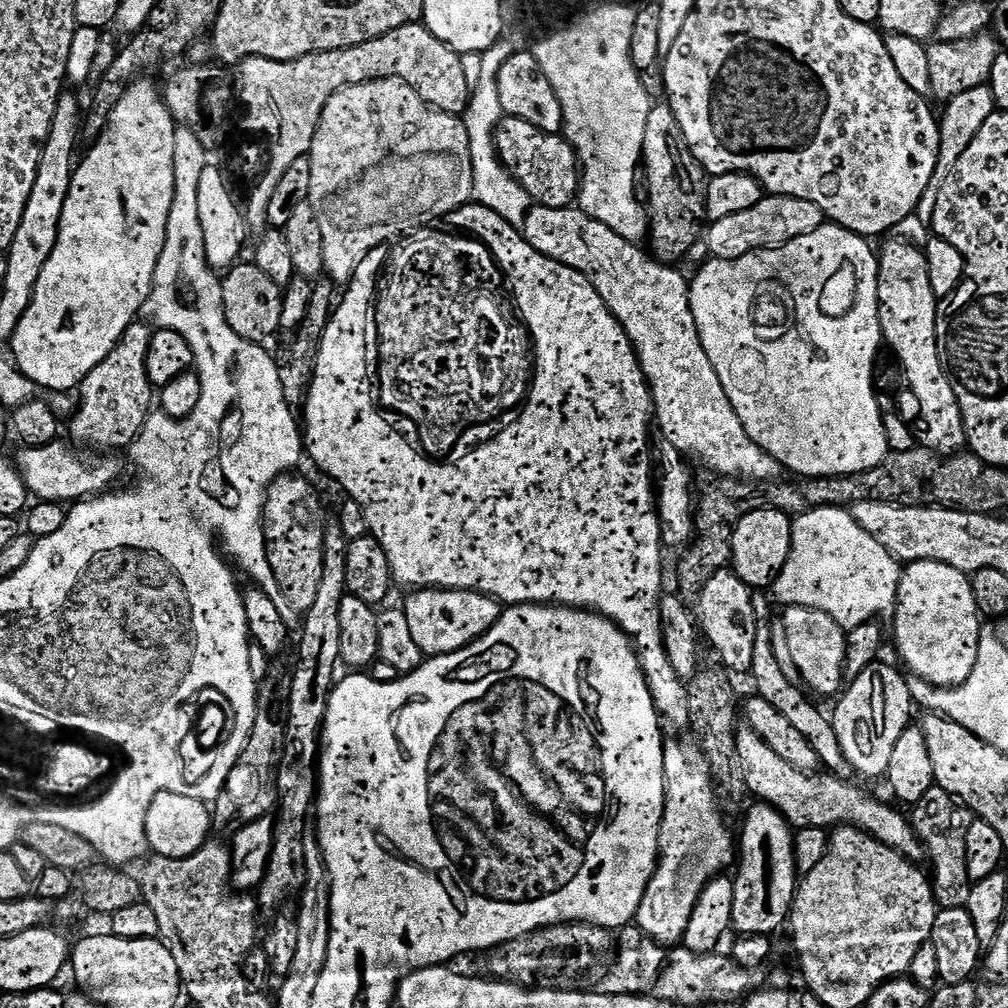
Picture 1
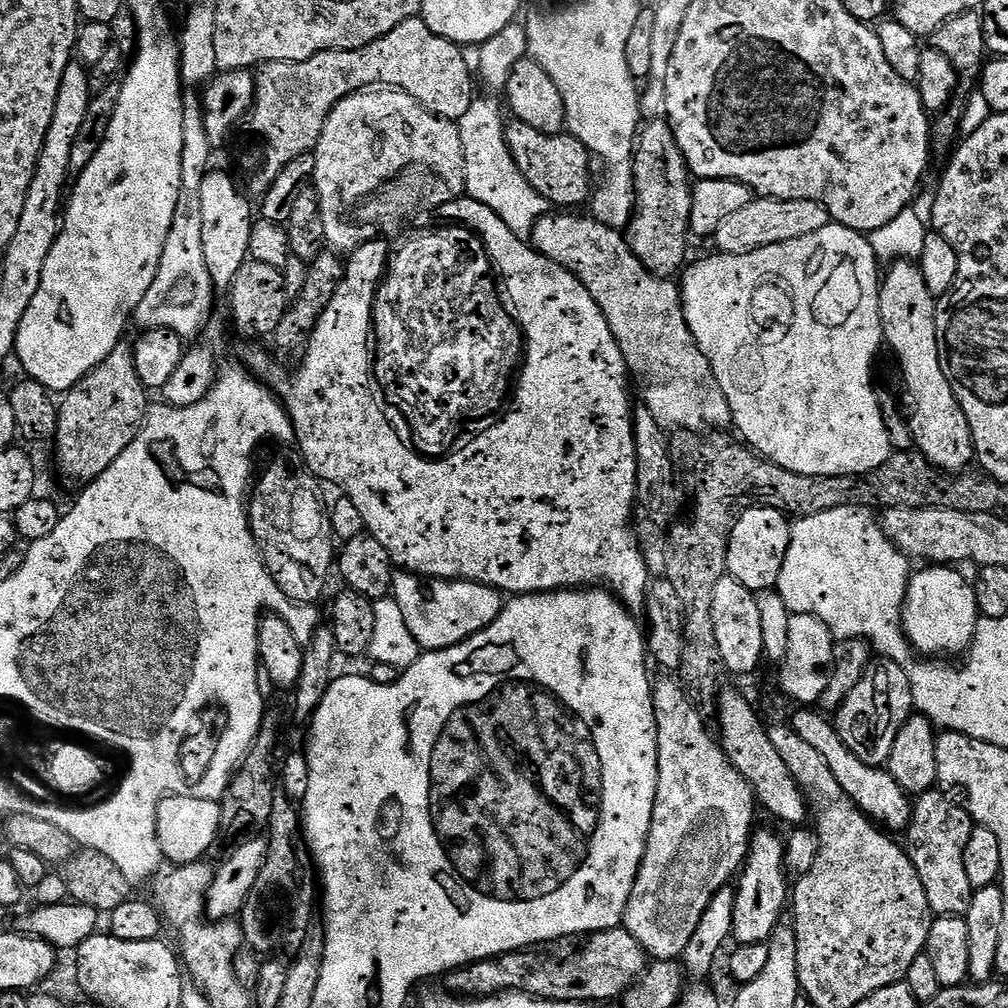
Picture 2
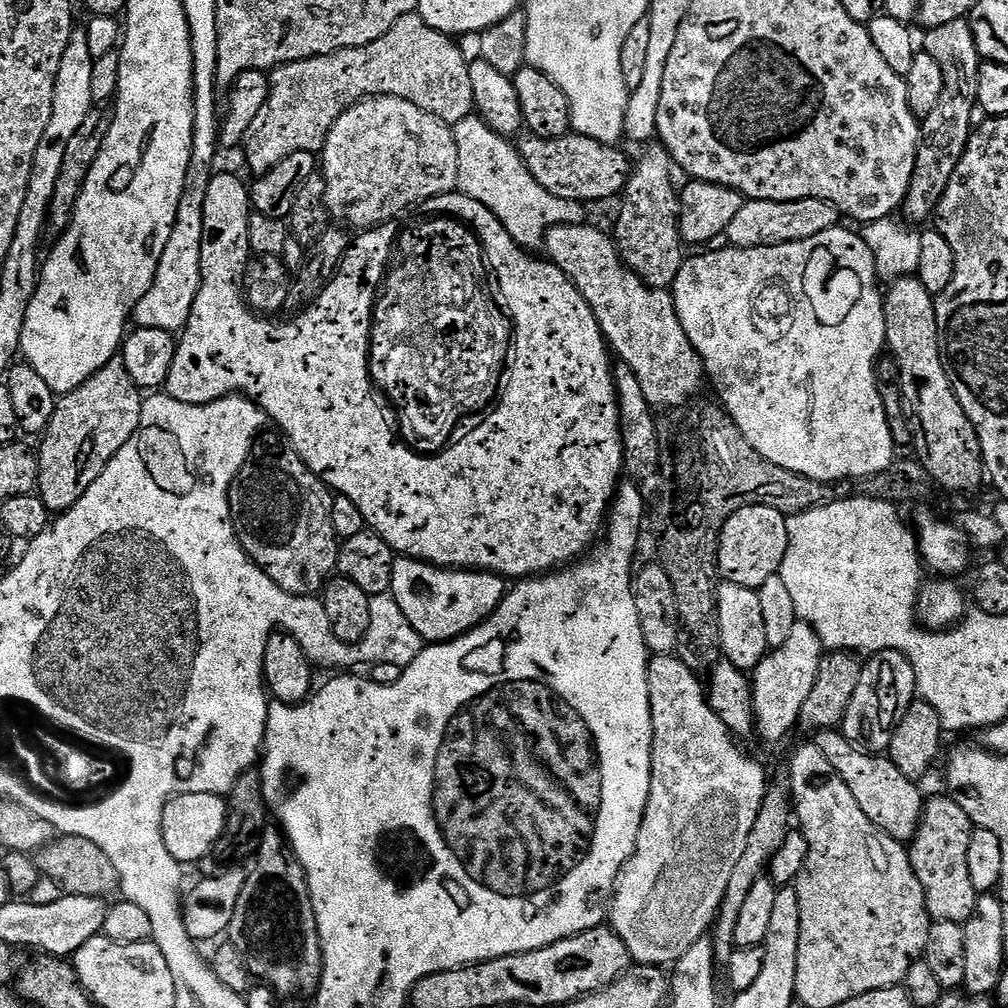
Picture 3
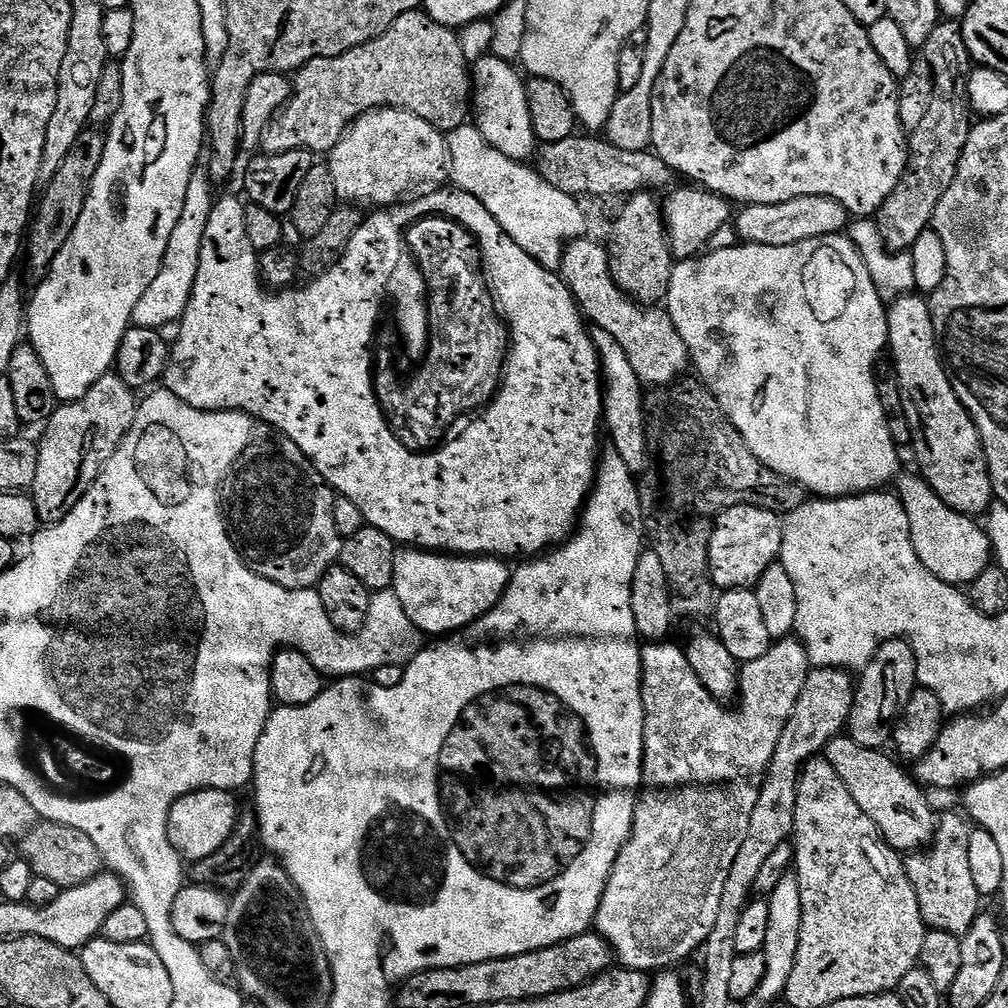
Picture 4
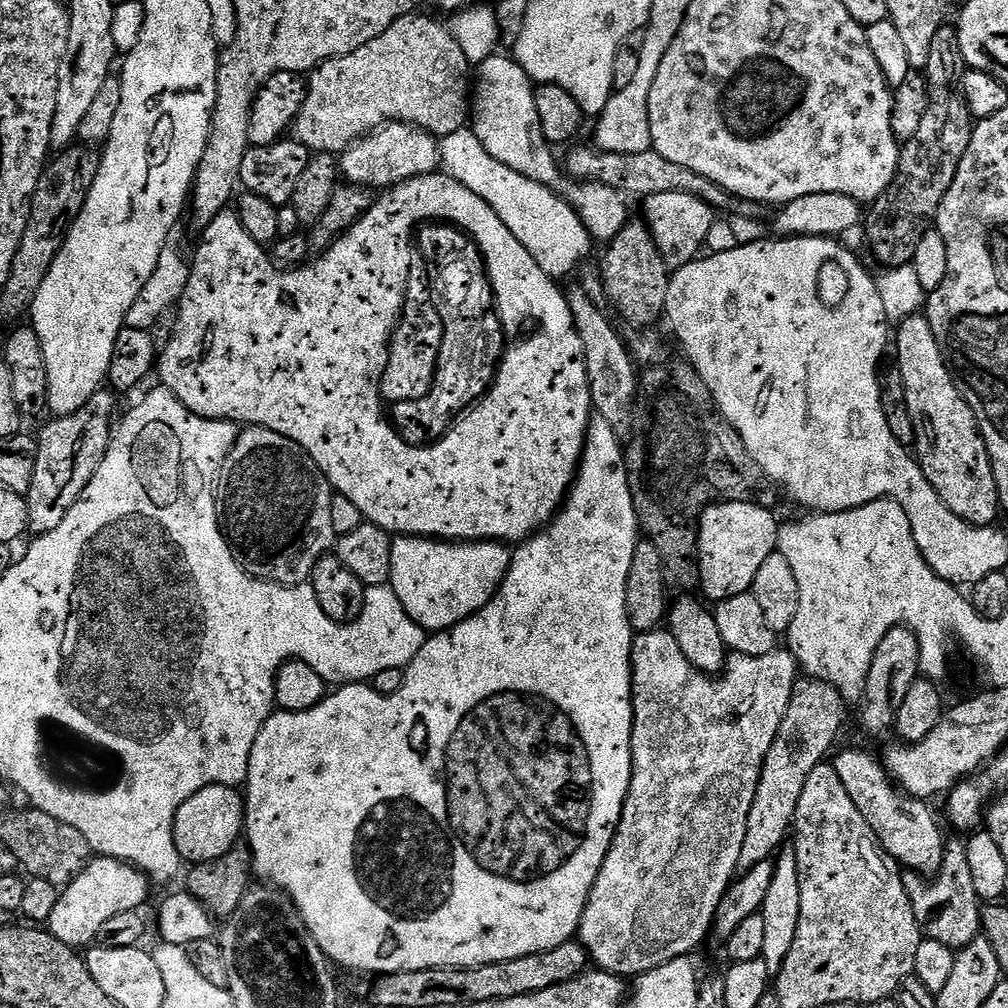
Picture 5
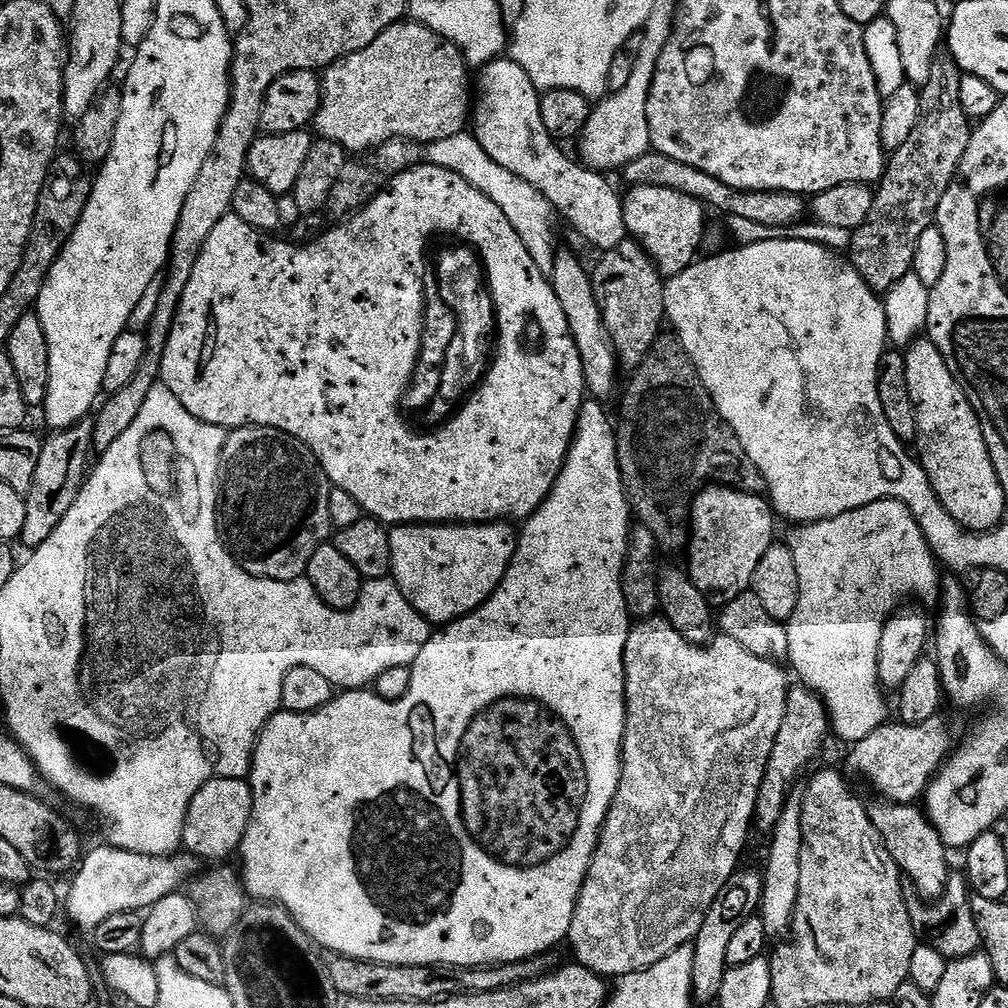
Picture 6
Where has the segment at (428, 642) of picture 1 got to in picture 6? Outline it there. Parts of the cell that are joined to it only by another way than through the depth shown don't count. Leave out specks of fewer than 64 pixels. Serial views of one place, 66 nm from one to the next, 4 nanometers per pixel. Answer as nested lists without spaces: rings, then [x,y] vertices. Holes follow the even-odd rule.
[[[508,522],[398,524],[390,531],[391,579],[429,624],[451,624],[481,608],[494,594],[514,558],[517,539],[517,529]]]

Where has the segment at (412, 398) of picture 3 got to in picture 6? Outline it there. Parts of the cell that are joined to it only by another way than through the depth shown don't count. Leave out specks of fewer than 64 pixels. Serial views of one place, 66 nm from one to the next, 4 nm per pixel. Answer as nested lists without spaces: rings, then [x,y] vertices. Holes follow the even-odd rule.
[[[456,244],[438,258],[436,286],[441,298],[453,310],[457,322],[452,343],[448,346],[438,396],[427,407],[426,416],[432,426],[445,423],[453,413],[454,405],[467,397],[483,379],[490,363],[490,351],[496,334],[496,308],[487,289],[486,274],[479,255],[469,247]]]

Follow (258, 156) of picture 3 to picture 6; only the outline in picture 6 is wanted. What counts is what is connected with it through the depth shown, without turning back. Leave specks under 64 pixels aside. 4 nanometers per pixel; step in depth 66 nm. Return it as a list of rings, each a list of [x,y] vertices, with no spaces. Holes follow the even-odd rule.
[[[405,18],[400,23],[391,24],[386,30],[382,30],[382,34],[378,34],[378,38],[374,38],[374,42],[370,42],[370,46],[366,46],[342,60],[335,60],[333,64],[323,69],[320,108],[316,111],[314,119],[315,135],[322,140],[333,140],[338,146],[342,146],[345,153],[348,154],[364,152],[367,148],[375,150],[381,144],[391,140],[411,140],[413,144],[427,146],[434,142],[442,142],[442,138],[454,138],[454,134],[465,131],[469,127],[470,113],[474,108],[474,92],[471,87],[468,89],[468,73],[470,73],[470,67],[464,60],[463,54],[446,37],[439,36],[434,30],[416,23],[411,18]]]

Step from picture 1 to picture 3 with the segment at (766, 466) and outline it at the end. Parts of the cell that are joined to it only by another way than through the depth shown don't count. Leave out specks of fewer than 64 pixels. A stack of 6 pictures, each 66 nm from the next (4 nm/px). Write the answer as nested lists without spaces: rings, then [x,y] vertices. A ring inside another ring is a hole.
[[[585,222],[583,224],[559,224],[558,226],[554,226],[548,231],[548,237],[544,239],[543,251],[546,253],[547,259],[556,264],[558,270],[562,270],[562,274],[566,274],[566,278],[570,278],[574,282],[574,286],[586,298],[586,302],[594,310],[594,318],[598,318],[598,326],[602,330],[604,339],[608,341],[609,349],[618,357],[619,363],[628,364],[630,370],[634,370],[634,378],[638,378],[638,386],[642,386],[642,394],[646,394],[646,402],[650,402],[653,409],[667,410],[670,408],[679,408],[687,405],[689,402],[695,401],[699,397],[696,395],[699,394],[700,387],[706,384],[704,363],[702,362],[702,358],[694,350],[690,338],[686,338],[686,330],[682,330],[682,322],[678,318],[678,310],[676,309],[676,303],[674,302],[671,291],[663,288],[651,288],[646,282],[642,282],[642,278],[638,278],[638,274],[631,272],[622,262],[622,258],[616,249],[615,239],[609,233],[607,236],[600,228],[591,228],[590,224]]]

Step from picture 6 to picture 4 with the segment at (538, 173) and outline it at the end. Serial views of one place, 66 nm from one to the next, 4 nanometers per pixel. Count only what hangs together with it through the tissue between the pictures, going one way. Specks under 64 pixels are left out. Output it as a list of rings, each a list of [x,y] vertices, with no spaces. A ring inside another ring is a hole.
[[[494,54],[477,60],[472,68],[474,123],[479,132],[496,150],[515,160],[529,161],[538,150],[538,141],[530,121],[526,99],[527,83],[509,61]],[[522,77],[522,78],[521,78]],[[476,116],[476,117],[475,117]],[[532,155],[532,157],[530,157]]]

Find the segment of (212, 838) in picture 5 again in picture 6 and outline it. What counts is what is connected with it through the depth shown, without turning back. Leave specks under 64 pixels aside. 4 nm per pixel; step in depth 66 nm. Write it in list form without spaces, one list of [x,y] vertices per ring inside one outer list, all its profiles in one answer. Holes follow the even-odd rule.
[[[214,778],[206,782],[186,810],[183,851],[201,862],[224,862],[227,856],[235,857],[250,826],[253,806],[252,785],[247,779]]]

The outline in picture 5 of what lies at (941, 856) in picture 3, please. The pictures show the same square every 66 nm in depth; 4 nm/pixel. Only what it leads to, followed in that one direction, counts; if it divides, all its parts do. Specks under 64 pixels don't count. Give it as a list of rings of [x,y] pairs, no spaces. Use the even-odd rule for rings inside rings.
[[[949,839],[944,846],[944,861],[936,876],[929,878],[907,870],[900,874],[902,886],[906,886],[906,894],[910,898],[910,906],[914,906],[914,918],[921,933],[927,939],[942,942],[942,946],[950,946],[953,950],[974,942],[982,932],[982,902],[978,898],[978,890],[974,890],[970,862],[966,862],[967,849],[968,845],[963,839]]]

